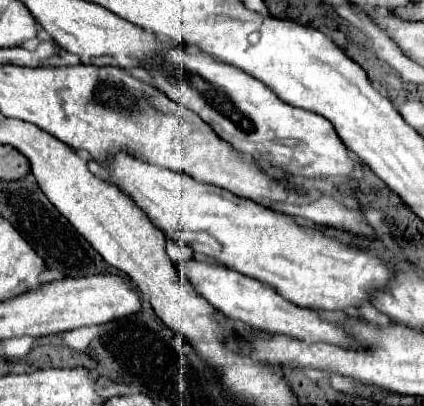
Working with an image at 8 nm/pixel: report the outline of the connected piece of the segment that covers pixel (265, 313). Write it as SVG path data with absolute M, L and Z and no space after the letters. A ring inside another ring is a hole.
M183 259L175 263L175 267L181 281L187 281L197 291L199 297L207 299L221 315L225 315L231 321L243 321L255 329L269 331L269 333L283 333L307 343L333 343L345 349L361 349L349 335L343 335L343 329L337 327L335 323L319 319L317 313L279 297L279 293L273 291L269 285L249 279L233 269L211 265L197 259Z

